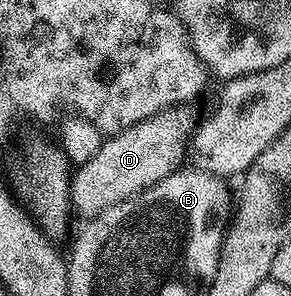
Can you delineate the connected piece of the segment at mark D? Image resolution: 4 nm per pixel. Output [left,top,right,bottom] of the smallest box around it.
[71,104,198,221]

